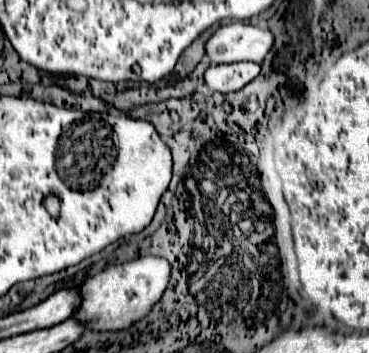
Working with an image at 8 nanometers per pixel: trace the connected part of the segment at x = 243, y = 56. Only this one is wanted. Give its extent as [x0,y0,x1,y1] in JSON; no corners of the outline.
[205,23,273,63]

